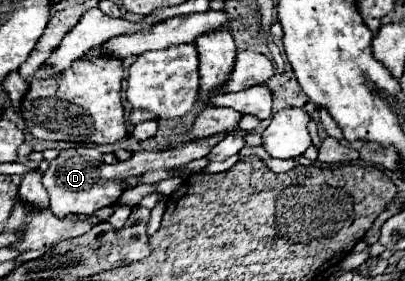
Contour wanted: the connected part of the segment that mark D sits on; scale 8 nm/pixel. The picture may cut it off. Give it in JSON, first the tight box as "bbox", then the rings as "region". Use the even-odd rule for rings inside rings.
{"bbox":[42,134,226,218],"region":[[[216,134],[204,140],[188,142],[188,144],[178,144],[176,148],[168,148],[162,152],[136,152],[132,154],[130,160],[118,162],[114,166],[108,166],[102,162],[102,154],[94,146],[78,146],[70,150],[62,150],[56,160],[50,162],[50,168],[44,172],[42,182],[44,188],[50,194],[50,210],[54,212],[56,218],[66,218],[68,214],[92,214],[98,208],[112,206],[120,198],[120,182],[132,174],[144,174],[148,170],[158,170],[158,168],[178,168],[182,164],[188,164],[196,158],[202,158],[210,154],[210,150],[226,136]]]}

